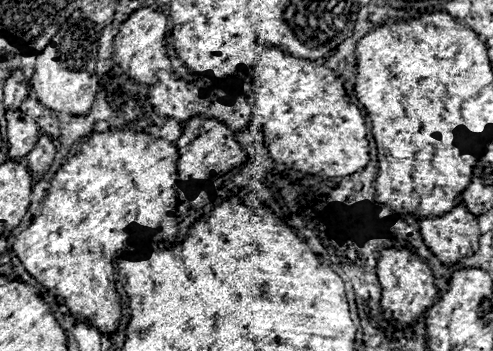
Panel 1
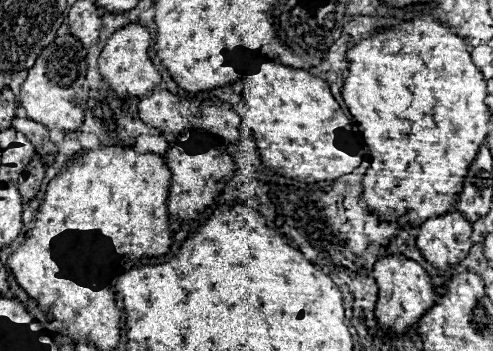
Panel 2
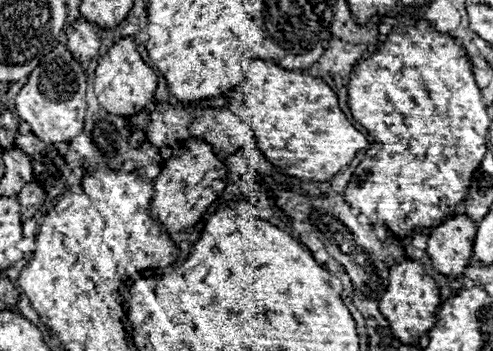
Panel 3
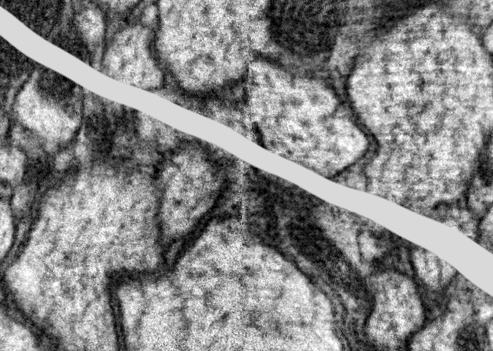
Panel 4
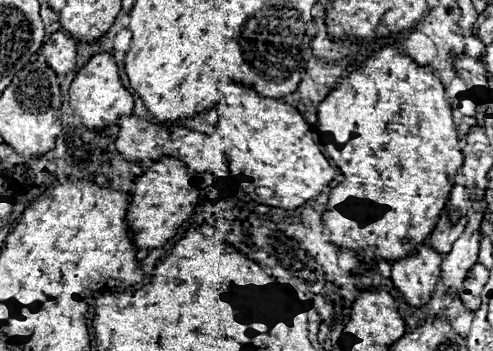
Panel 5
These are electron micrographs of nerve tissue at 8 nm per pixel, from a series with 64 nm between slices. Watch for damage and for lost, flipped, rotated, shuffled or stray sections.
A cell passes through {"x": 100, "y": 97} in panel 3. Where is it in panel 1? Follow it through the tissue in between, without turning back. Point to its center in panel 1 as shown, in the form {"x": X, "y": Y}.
{"x": 140, "y": 45}

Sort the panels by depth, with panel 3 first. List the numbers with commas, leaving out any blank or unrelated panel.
3, 5, 4, 2, 1

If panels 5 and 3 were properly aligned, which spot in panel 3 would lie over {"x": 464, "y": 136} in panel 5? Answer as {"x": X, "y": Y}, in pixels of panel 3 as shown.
{"x": 490, "y": 96}

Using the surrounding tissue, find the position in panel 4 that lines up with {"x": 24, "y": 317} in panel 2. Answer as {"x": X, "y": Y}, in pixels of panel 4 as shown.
{"x": 20, "y": 323}

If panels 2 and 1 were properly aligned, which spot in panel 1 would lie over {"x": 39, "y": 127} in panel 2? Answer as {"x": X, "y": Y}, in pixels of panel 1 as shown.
{"x": 48, "y": 115}

